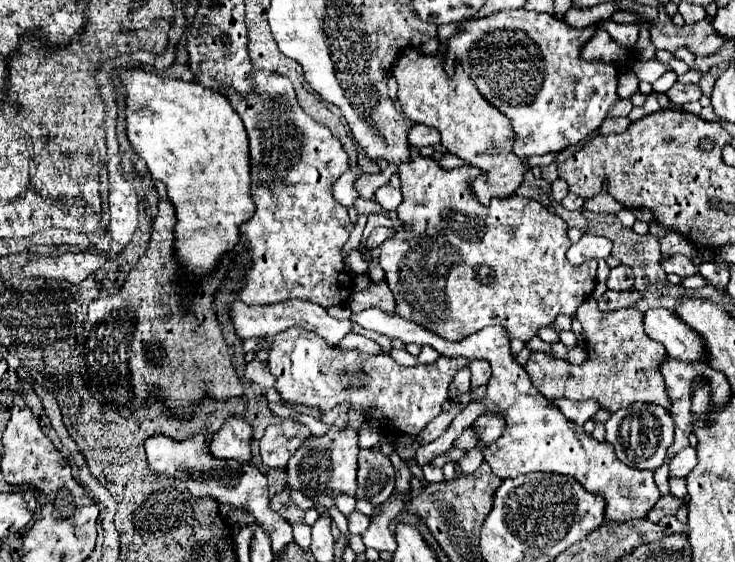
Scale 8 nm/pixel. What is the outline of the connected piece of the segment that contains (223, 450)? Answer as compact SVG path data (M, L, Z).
M228 418L224 428L214 434L210 442L210 454L220 460L250 462L252 428L242 418Z

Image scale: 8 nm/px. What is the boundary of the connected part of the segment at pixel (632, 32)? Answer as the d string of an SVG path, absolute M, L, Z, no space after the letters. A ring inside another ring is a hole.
M606 20L606 22L604 22L602 26L598 26L598 28L608 30L608 34L612 36L612 40L614 40L616 44L626 46L628 50L634 48L634 44L636 44L636 40L638 40L638 32L640 32L640 26L638 26L638 24L618 24L613 20Z

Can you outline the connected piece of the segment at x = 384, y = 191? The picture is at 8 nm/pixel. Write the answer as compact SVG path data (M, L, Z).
M386 184L386 186L382 186L382 188L376 190L374 200L376 200L380 206L384 206L386 210L396 210L398 204L402 202L402 192L400 192L398 188L392 188L390 184Z

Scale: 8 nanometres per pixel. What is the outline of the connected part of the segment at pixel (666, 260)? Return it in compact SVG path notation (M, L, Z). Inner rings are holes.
M674 254L674 256L662 256L662 268L670 274L678 274L680 278L686 278L686 276L692 276L696 274L696 266L692 264L692 260L688 260L686 256L682 254Z

